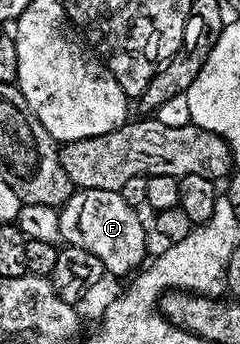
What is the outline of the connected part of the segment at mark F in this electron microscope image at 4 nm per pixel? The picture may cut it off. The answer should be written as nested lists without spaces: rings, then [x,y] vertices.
[[[78,189],[58,209],[60,235],[66,245],[92,251],[107,274],[130,275],[147,260],[146,229],[138,214],[139,210],[126,203],[119,191]]]

